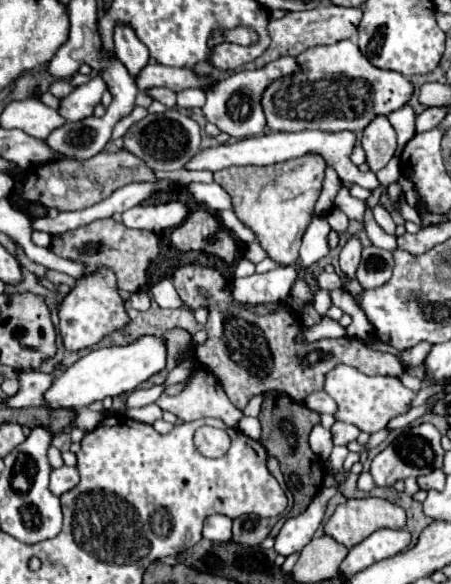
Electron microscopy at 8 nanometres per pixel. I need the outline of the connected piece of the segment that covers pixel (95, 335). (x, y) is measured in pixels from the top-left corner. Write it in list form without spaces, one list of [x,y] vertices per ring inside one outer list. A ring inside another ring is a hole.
[[[99,267],[95,273],[79,277],[59,305],[59,333],[67,351],[81,351],[93,347],[109,333],[125,329],[129,321],[131,319],[117,291],[117,277],[107,267]]]

